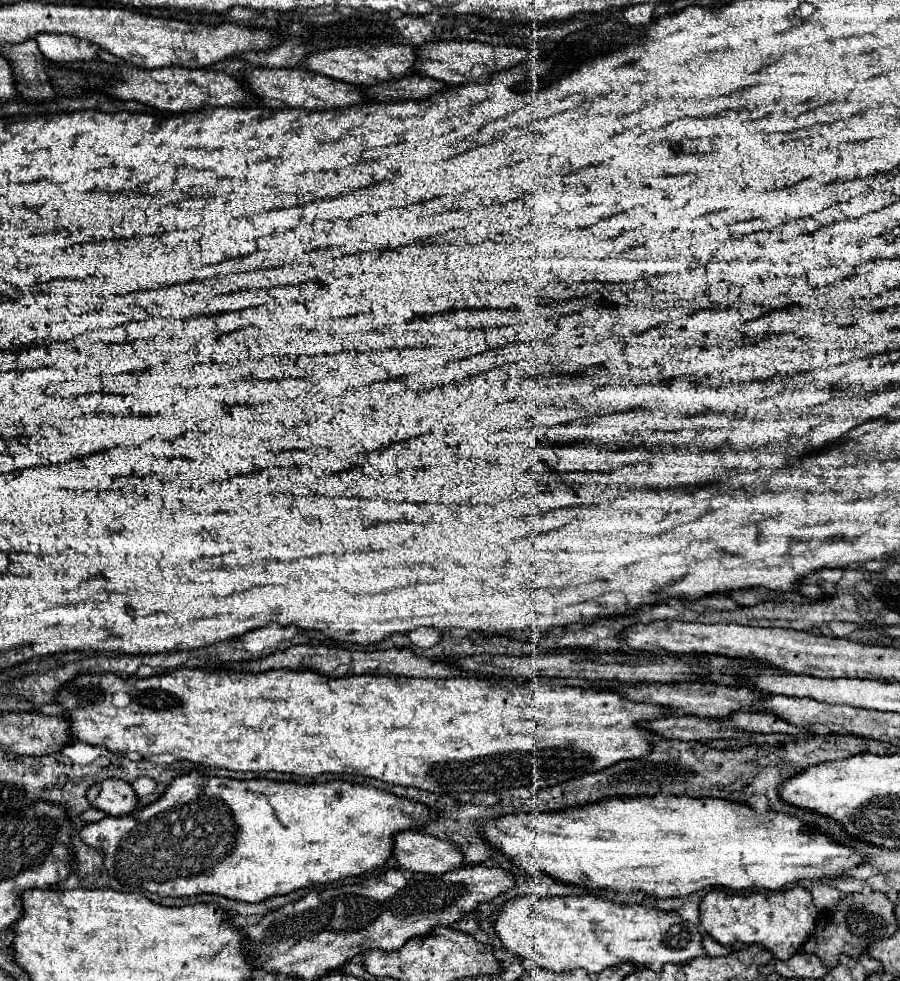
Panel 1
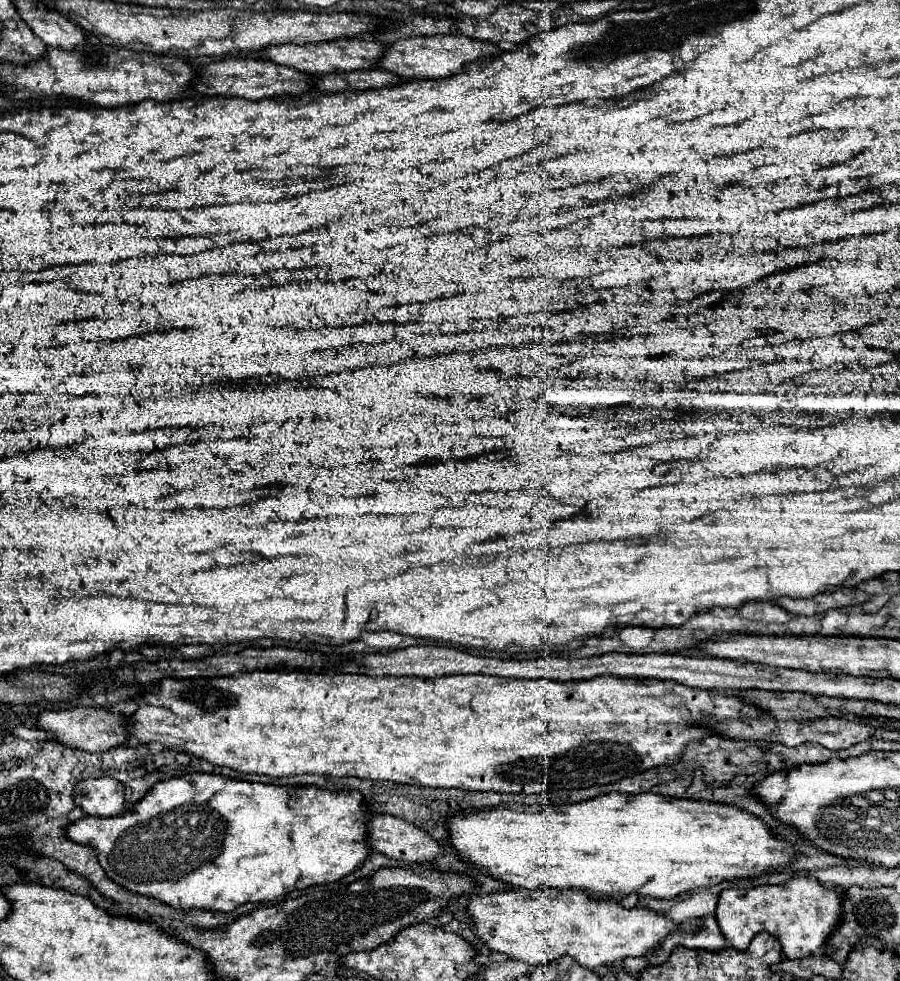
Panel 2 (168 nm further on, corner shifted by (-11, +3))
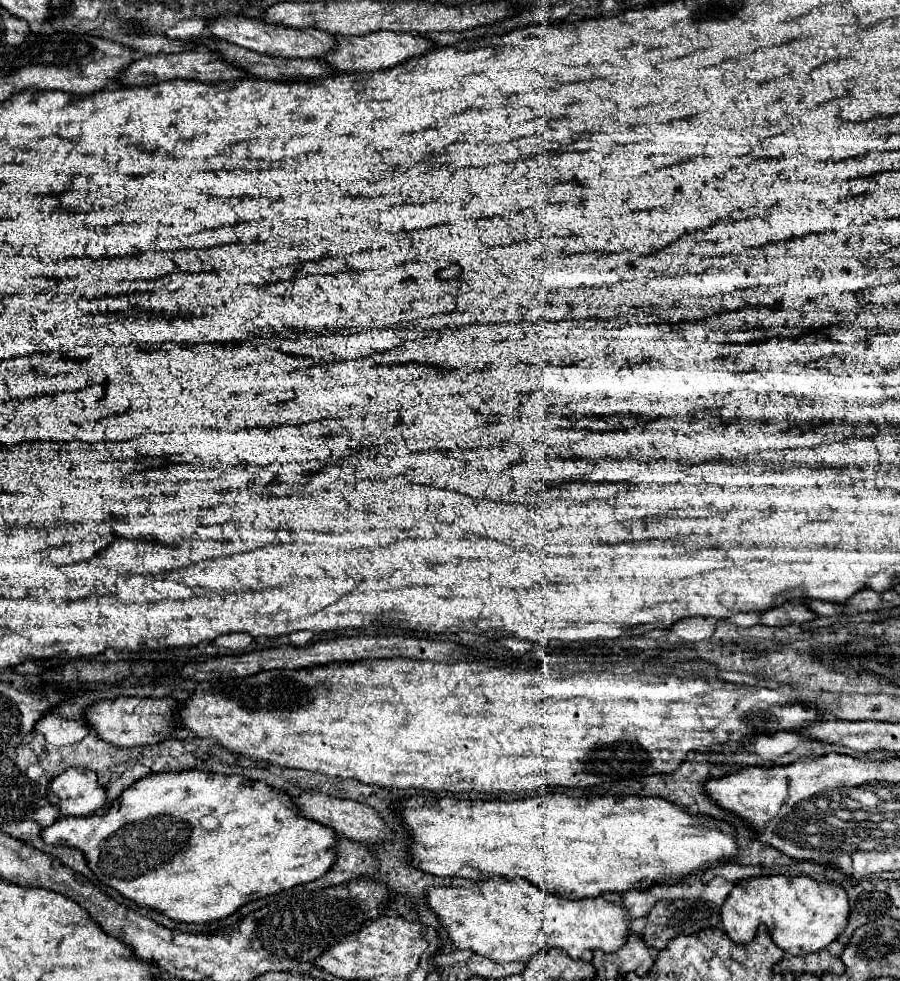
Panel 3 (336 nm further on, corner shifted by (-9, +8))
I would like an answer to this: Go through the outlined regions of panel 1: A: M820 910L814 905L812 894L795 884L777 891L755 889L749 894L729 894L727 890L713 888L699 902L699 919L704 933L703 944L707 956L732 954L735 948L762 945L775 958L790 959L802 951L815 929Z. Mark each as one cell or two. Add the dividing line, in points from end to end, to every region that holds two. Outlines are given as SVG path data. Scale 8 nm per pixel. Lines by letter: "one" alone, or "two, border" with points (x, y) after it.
A: two, border (704, 935), (709, 935), (720, 943), (729, 944), (734, 948)

